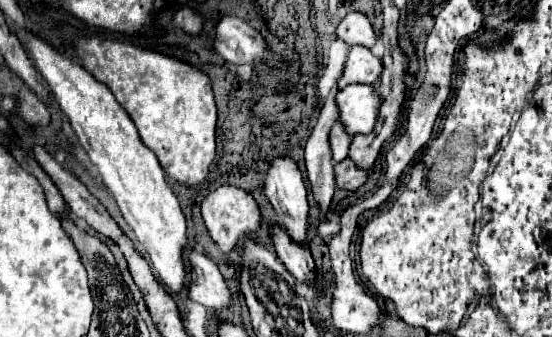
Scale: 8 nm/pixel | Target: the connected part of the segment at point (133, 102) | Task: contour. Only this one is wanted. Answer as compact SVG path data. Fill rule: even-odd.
M81 37L77 43L77 57L97 81L105 83L111 89L117 103L129 113L131 121L135 123L141 141L157 155L169 179L185 185L199 185L207 179L209 165L215 161L217 107L211 91L211 81L203 71L183 61L165 57L157 51L147 51L127 41L111 41L105 37Z

